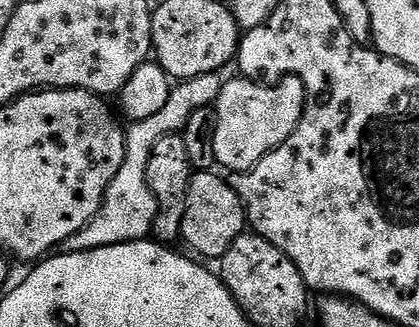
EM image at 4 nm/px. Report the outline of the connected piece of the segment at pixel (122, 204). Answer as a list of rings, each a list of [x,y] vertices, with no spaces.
[[[217,72],[178,82],[172,88],[171,98],[165,103],[165,107],[161,107],[157,115],[149,115],[149,119],[136,121],[130,126],[131,129],[126,130],[127,146],[123,166],[109,183],[107,193],[103,196],[103,206],[84,229],[77,231],[77,235],[73,235],[62,245],[62,252],[84,253],[101,247],[133,243],[152,236],[155,216],[159,210],[157,199],[149,187],[147,178],[149,157],[153,155],[153,147],[157,147],[157,141],[162,137],[182,134],[184,127],[190,123],[191,116],[199,109],[214,106],[215,100],[221,95],[224,80],[224,74]]]

